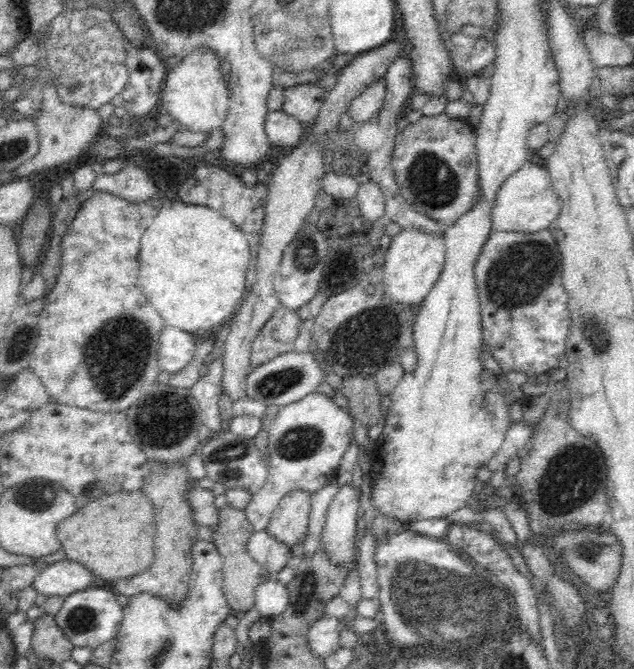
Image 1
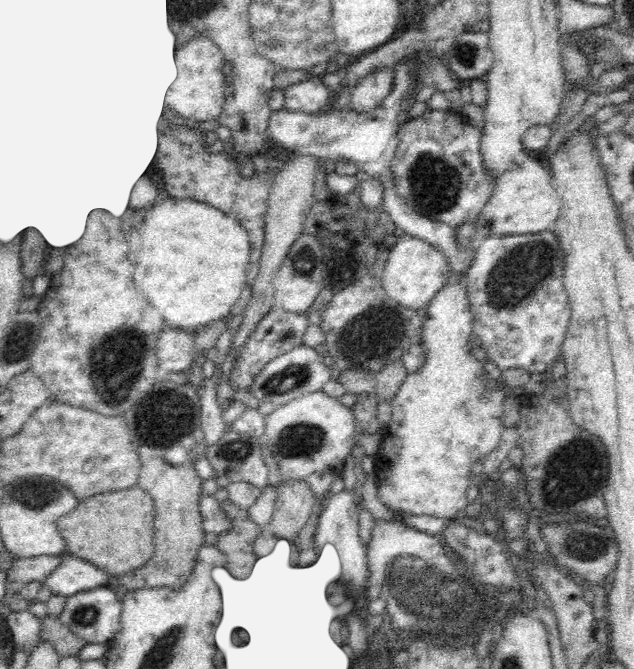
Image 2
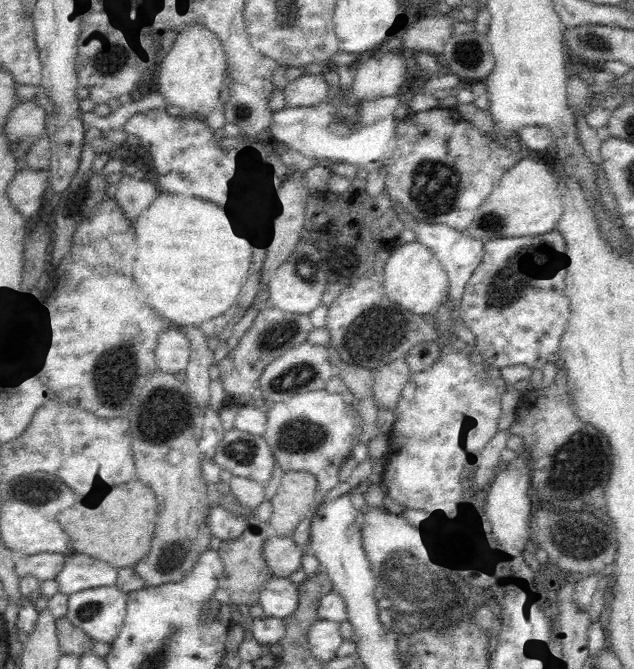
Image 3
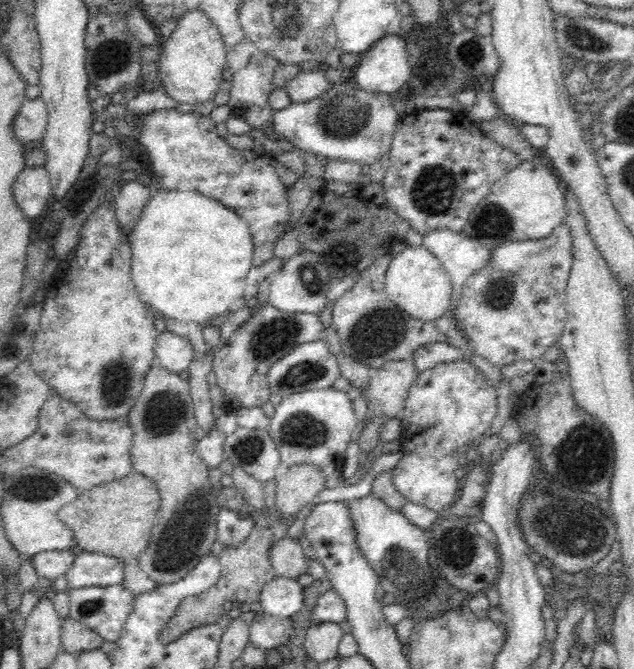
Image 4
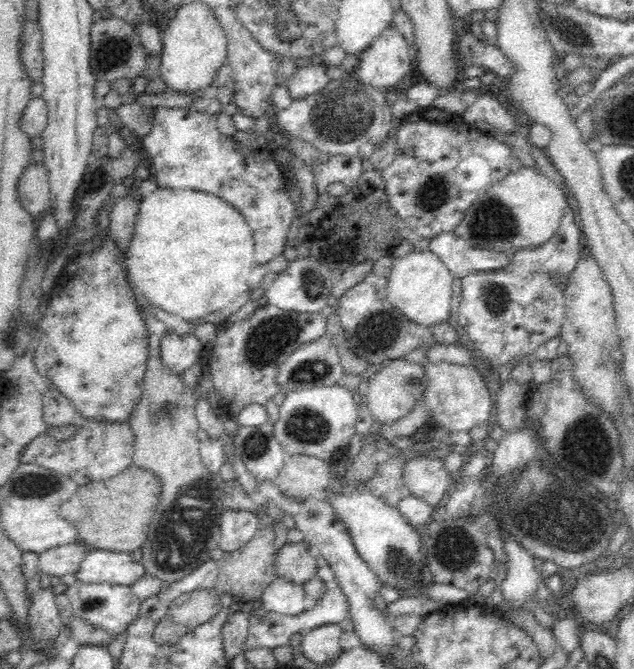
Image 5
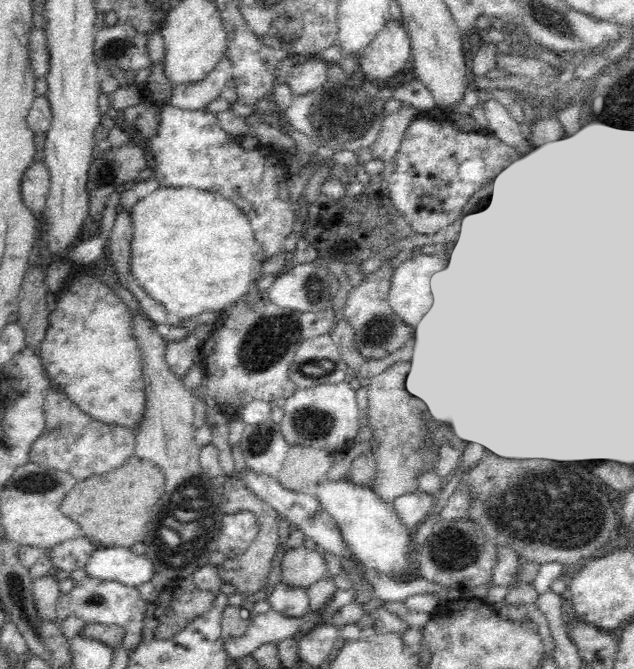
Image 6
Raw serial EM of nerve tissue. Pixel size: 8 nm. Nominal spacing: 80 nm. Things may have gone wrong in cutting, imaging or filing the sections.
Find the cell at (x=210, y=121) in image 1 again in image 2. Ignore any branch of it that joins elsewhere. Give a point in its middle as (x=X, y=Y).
(x=193, y=85)

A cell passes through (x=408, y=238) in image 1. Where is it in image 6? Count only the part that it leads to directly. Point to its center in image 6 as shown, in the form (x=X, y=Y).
(x=421, y=293)

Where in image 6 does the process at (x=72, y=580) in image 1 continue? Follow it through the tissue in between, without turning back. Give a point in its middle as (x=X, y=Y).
(x=108, y=564)

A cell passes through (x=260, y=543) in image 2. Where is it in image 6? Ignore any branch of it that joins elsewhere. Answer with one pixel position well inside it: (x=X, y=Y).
(x=302, y=566)

